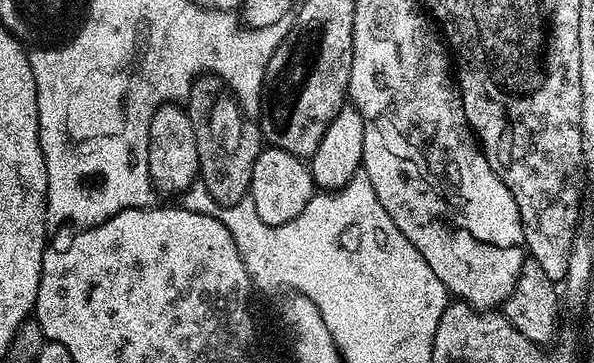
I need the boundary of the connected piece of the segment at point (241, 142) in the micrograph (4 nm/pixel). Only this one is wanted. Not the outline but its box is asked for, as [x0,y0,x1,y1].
[186,74,262,204]

